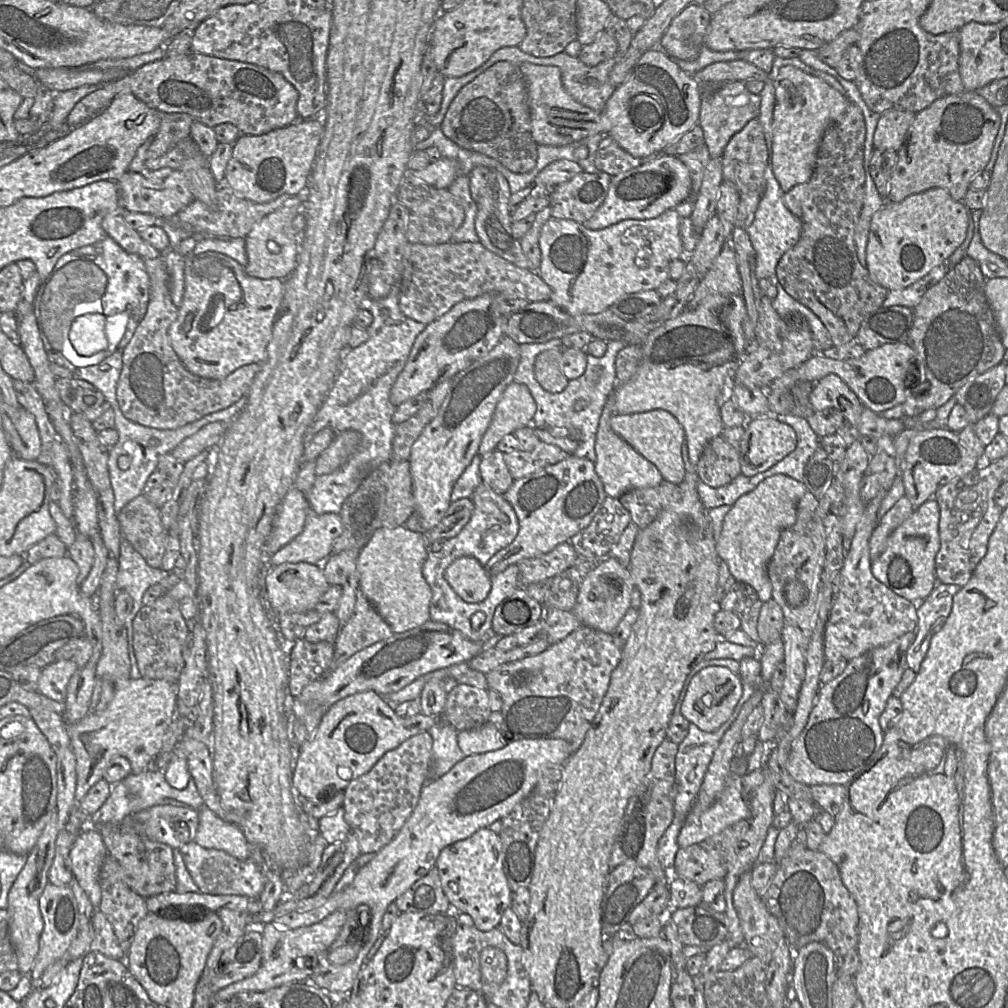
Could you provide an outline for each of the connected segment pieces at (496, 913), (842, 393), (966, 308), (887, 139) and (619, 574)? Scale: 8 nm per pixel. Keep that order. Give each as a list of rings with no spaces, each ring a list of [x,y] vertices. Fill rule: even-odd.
[[[481,828],[466,839],[443,848],[436,860],[442,889],[455,913],[472,917],[477,929],[488,932],[499,928],[503,913],[511,908],[511,891],[503,866],[503,848],[498,833]]]
[[[829,374],[814,383],[809,396],[814,411],[834,408],[840,411],[846,421],[857,426],[864,405],[846,383],[837,375]]]
[[[963,258],[957,265],[921,298],[913,308],[913,326],[907,343],[919,354],[924,366],[924,379],[929,382],[927,392],[917,395],[914,388],[918,383],[905,380],[904,416],[918,417],[928,409],[937,409],[953,396],[965,383],[988,371],[1003,361],[1006,348],[1002,342],[1000,328],[985,295],[985,281],[979,263],[970,258]]]
[[[892,109],[880,114],[873,138],[874,148],[898,151],[916,114]]]
[[[607,556],[598,561],[585,576],[572,611],[581,625],[612,634],[630,608],[631,593],[634,588],[635,584],[629,570],[614,557]]]

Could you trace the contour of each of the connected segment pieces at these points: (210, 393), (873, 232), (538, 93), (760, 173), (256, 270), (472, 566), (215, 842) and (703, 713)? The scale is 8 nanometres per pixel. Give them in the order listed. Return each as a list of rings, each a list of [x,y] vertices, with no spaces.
[[[119,211],[106,215],[102,220],[102,228],[107,236],[112,238],[123,250],[142,258],[150,278],[150,299],[145,316],[122,352],[123,365],[117,383],[117,401],[125,418],[132,422],[156,429],[175,429],[210,413],[226,409],[240,398],[246,396],[261,365],[253,363],[241,366],[221,380],[196,376],[183,365],[169,340],[169,328],[178,317],[179,308],[173,303],[171,298],[169,273],[163,253],[145,242],[140,237],[139,232],[131,229],[124,220],[124,214],[123,211]]]
[[[932,188],[918,194],[913,194],[911,196],[908,196],[901,202],[890,202],[884,200],[884,204],[872,216],[870,222],[870,230],[866,247],[866,267],[868,269],[871,279],[886,288],[888,291],[906,288],[920,280],[922,277],[927,275],[933,268],[945,263],[948,258],[954,253],[954,251],[964,242],[970,221],[970,212],[971,211],[966,207],[963,201],[955,201],[951,197],[949,192],[943,188]]]
[[[524,62],[519,69],[527,86],[531,134],[538,145],[563,146],[594,134],[607,134],[602,113],[580,104],[565,91],[557,66]]]
[[[758,118],[747,122],[731,137],[721,158],[723,180],[733,183],[740,194],[764,193],[768,150],[763,126]]]
[[[303,195],[292,196],[282,207],[255,223],[245,237],[247,263],[245,272],[261,279],[286,279],[294,271],[299,254],[299,237],[291,233],[293,218],[303,211]]]
[[[472,556],[454,560],[445,570],[445,579],[467,603],[480,603],[485,600],[492,586],[491,575]]]
[[[205,804],[196,810],[199,825],[195,841],[200,846],[223,850],[242,861],[251,857],[250,844],[238,825],[223,820]]]
[[[721,666],[707,667],[695,674],[687,687],[680,713],[704,732],[714,732],[732,715],[743,693],[739,674]]]

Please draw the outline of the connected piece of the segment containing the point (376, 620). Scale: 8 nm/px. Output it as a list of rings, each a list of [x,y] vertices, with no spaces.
[[[359,588],[354,613],[338,633],[334,655],[326,674],[334,671],[355,653],[393,634],[388,623]]]

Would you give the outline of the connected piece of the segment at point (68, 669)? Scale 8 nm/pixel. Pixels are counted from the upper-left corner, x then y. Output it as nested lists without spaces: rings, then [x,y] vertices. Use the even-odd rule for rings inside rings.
[[[72,659],[54,660],[42,668],[36,691],[54,701],[64,702],[67,685],[77,669],[78,667]]]

